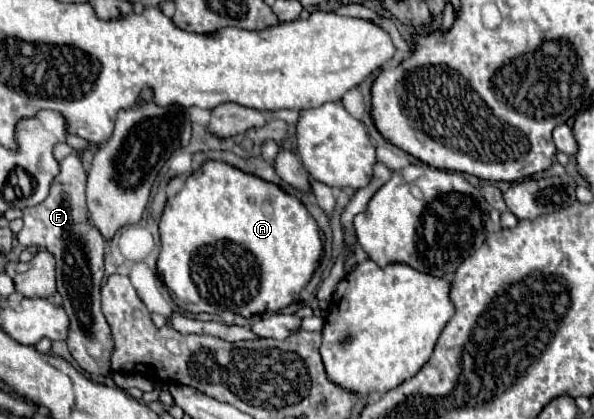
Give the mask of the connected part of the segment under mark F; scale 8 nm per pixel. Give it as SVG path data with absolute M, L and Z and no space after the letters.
M69 154L59 162L59 168L61 172L55 176L49 196L41 204L23 210L23 230L17 234L17 240L21 246L37 246L53 254L57 262L57 292L63 296L63 308L71 316L67 340L69 352L85 372L107 376L107 372L111 372L113 338L99 302L105 238L89 222L89 210L85 202L87 172L83 168L81 156Z

